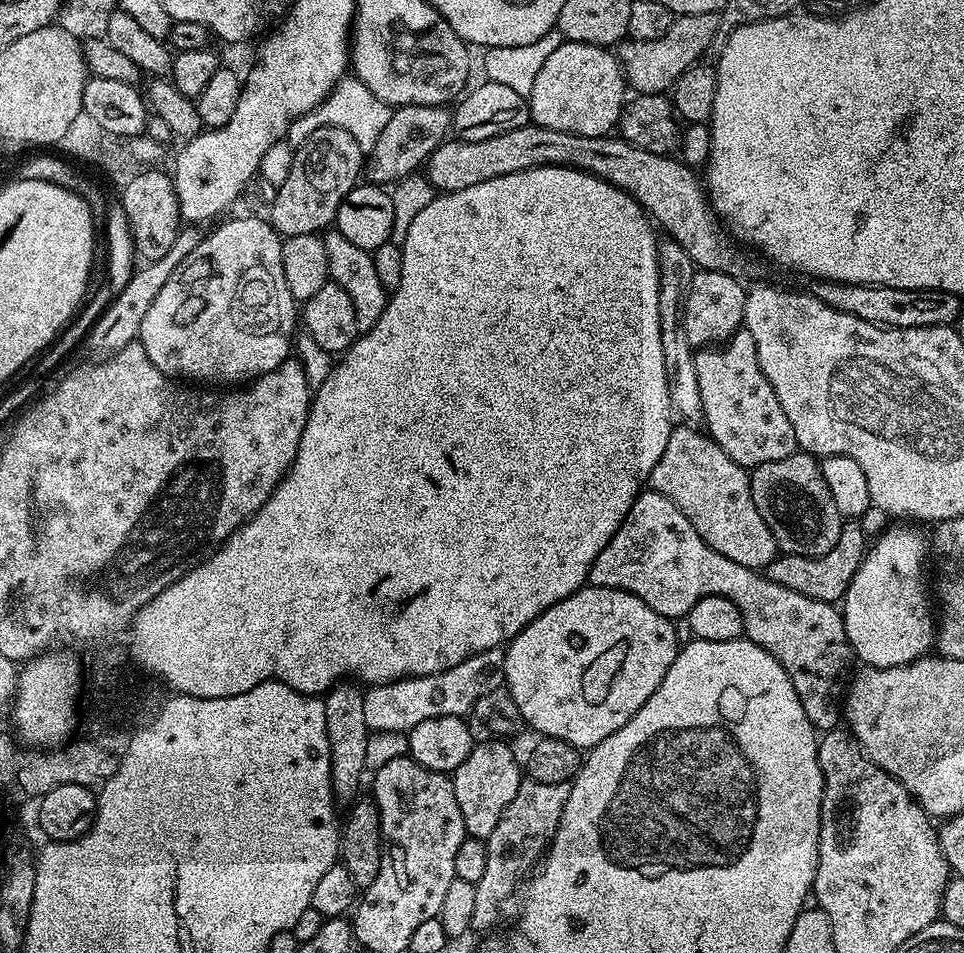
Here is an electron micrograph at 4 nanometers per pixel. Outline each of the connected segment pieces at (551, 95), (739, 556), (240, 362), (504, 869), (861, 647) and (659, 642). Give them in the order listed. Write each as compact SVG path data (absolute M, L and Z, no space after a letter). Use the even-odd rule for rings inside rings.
M560 42L526 97L531 123L579 136L606 136L619 125L626 103L624 70L615 51L598 44Z
M683 422L673 427L670 442L666 442L666 450L662 450L662 458L658 458L658 466L652 471L650 488L670 498L670 502L690 518L690 526L694 526L722 558L757 570L767 569L768 563L776 559L776 539L754 506L749 469L734 462L734 458L699 427Z
M240 216L237 220L227 220L220 222L225 222L225 224L217 223L215 225L217 228L212 233L208 232L198 248L180 263L178 270L174 270L174 274L170 274L170 278L162 286L158 296L154 298L150 310L146 310L146 318L142 318L138 339L146 350L146 354L150 354L150 362L154 362L154 366L158 366L158 370L162 370L168 376L179 378L184 382L199 382L204 386L243 385L245 382L255 380L257 376L274 370L281 362L289 359L290 349L294 344L296 324L298 328L298 304L293 300L290 290L287 288L286 277L283 273L281 235L264 218L259 220L256 216Z
M525 779L518 786L514 802L506 806L502 818L498 818L498 826L494 826L494 834L490 834L486 841L488 845L486 870L475 884L472 919L472 928L475 931L488 934L499 929L496 927L504 916L504 907L507 906L508 899L515 894L520 879L522 884L525 877L537 867L538 861L552 843L554 834L558 830L558 822L562 818L562 810L566 806L568 789L568 784L543 784L530 779Z
M896 522L893 528L888 528L876 541L871 541L870 547L864 553L864 561L858 566L858 570L854 574L854 578L850 582L850 586L846 590L844 599L842 601L842 615L844 617L844 625L846 626L846 638L850 642L855 659L861 660L861 665L870 668L889 668L890 666L902 666L903 664L909 664L911 660L918 660L921 656L927 656L933 651L936 643L936 630L938 627L937 621L934 619L934 604L930 599L930 584L924 581L924 555L927 557L930 552L930 544L924 536L919 532L919 527L913 526L908 522Z
M585 586L567 596L562 602L550 606L550 610L546 610L541 616L534 618L534 622L525 626L514 639L507 641L504 648L503 683L506 685L506 691L514 698L514 706L518 706L521 721L527 727L529 724L540 736L553 736L562 742L570 742L581 750L590 750L598 742L602 742L602 738L610 738L610 734L614 734L614 730L622 730L622 726L626 726L626 722L630 722L630 718L634 718L634 714L638 714L638 710L642 710L642 706L646 706L650 694L654 694L654 690L658 690L662 678L666 678L666 670L670 670L678 651L676 628L672 624L675 623L669 617L650 610L650 606L646 606L646 602L642 602L642 598L617 588Z

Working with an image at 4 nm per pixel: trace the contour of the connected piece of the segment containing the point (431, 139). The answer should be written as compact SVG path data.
M401 104L393 116L382 126L378 142L366 156L366 176L371 183L392 186L406 179L425 163L428 155L449 139L452 127L452 112L439 104Z

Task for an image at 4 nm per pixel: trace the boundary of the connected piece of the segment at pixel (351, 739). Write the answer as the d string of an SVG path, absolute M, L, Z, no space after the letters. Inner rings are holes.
M338 682L323 693L326 714L326 738L330 742L330 770L332 771L332 795L337 801L352 802L357 799L360 775L368 764L368 736L363 698L365 689L356 682Z

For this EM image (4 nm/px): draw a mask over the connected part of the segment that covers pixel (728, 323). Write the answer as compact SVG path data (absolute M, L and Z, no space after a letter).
M693 271L684 303L684 333L693 349L723 345L735 332L741 331L748 292L736 278L731 272Z

